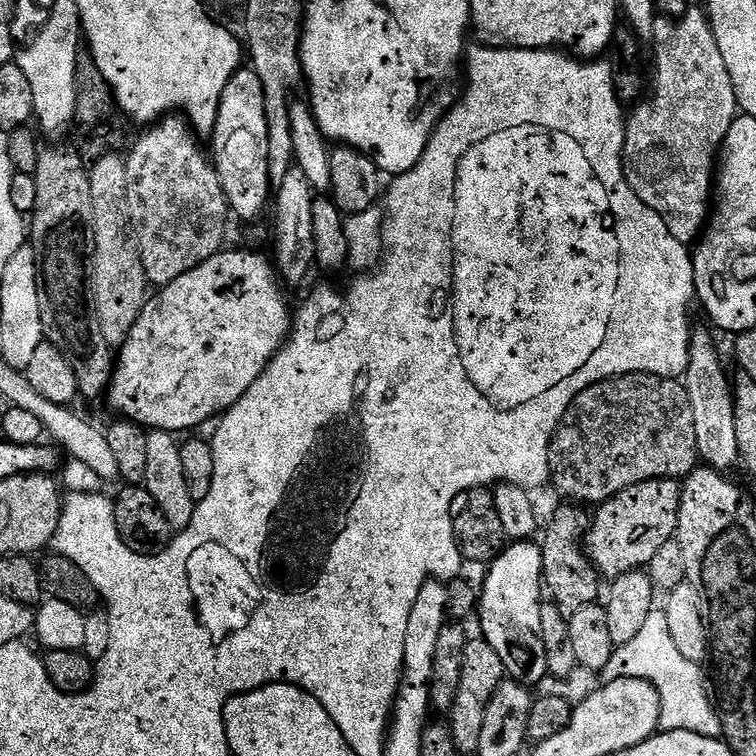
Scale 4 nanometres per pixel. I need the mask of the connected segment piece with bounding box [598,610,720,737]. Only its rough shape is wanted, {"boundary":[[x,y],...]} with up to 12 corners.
{"boundary":[[663,611],[598,676],[650,682],[660,732],[719,737],[701,665],[682,658]]}

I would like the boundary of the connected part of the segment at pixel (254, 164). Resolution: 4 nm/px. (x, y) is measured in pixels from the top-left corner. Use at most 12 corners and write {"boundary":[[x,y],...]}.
{"boundary":[[241,67],[222,90],[210,152],[229,209],[269,207],[262,82]]}

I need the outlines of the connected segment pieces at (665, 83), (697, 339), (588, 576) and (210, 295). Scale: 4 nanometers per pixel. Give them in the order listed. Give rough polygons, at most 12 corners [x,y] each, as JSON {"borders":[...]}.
{"borders":[[[703,7],[657,19],[624,180],[691,245],[736,95]],[[695,329],[683,384],[699,459],[739,465],[730,380],[713,336]],[[572,502],[542,539],[542,584],[564,616],[601,599],[587,555],[589,513]],[[221,250],[149,295],[106,400],[181,434],[292,330],[273,261]]]}

